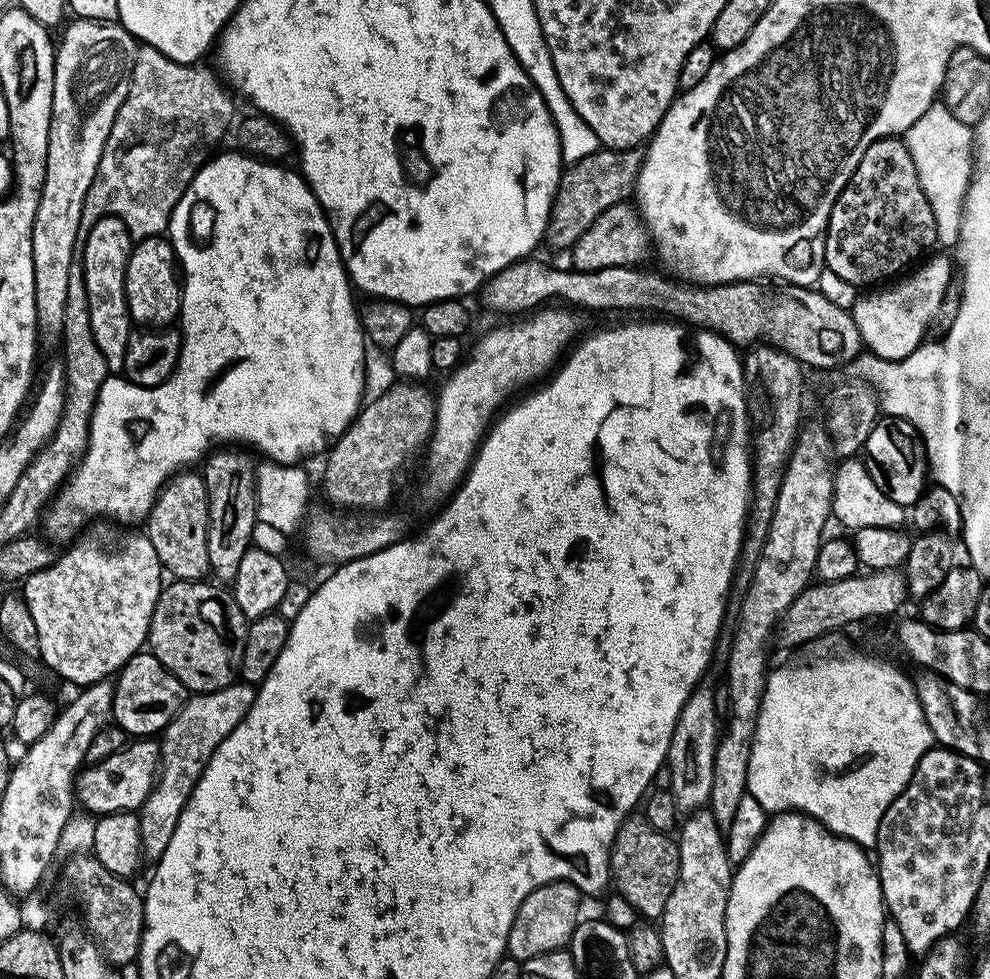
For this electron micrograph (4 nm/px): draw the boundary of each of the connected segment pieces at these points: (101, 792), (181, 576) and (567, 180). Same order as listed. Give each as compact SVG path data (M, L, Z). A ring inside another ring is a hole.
M136 738L123 750L110 754L110 758L88 764L77 775L74 796L92 814L106 812L136 812L156 785L160 771L160 745L152 738Z
M184 470L160 489L148 511L146 534L158 553L160 567L177 580L204 580L209 575L208 491L203 475Z
M601 147L599 152L567 165L560 174L560 184L556 187L543 243L549 244L553 253L571 250L574 242L586 234L602 210L610 210L610 206L625 203L635 193L636 179L642 170L643 161L644 152L640 148Z

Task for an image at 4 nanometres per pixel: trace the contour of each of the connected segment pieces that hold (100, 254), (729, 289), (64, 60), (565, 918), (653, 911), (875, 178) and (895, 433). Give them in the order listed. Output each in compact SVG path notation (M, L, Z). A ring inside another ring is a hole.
M102 216L83 237L82 274L86 302L90 302L90 330L94 330L94 342L106 358L109 373L120 374L126 362L126 346L134 331L134 321L126 302L126 266L132 253L134 241L128 228L117 216Z
M525 257L500 270L481 285L478 298L488 309L500 314L526 314L553 301L550 299L556 296L564 299L565 305L577 304L580 308L593 308L596 312L612 312L615 308L649 308L652 311L649 313L663 314L688 326L697 324L697 329L716 332L737 346L767 342L774 348L781 348L809 369L836 368L839 364L848 366L862 352L858 326L851 311L834 306L834 302L815 287L784 286L775 296L763 288L763 283L750 280L693 286L677 282L667 275L643 272L645 269L640 266L593 272L561 271L547 261L544 263L536 259Z
M79 18L71 22L64 32L64 41L59 41L56 48L48 169L32 227L36 330L39 343L48 348L55 344L57 347L64 335L62 318L66 314L70 262L74 262L82 236L82 206L96 177L110 126L114 126L114 118L128 93L138 47L136 37L119 23Z
M555 880L538 886L522 902L508 935L507 955L518 961L529 960L538 954L564 948L571 941L578 921L581 919L580 900L582 894L569 880Z
M643 814L629 815L620 823L612 843L610 876L614 888L616 884L615 891L627 900L634 913L648 922L659 921L678 882L679 869L680 845L669 833L656 830Z
M887 136L874 142L870 150L862 154L862 162L858 162L858 170L854 170L850 182L834 202L834 210L830 210L828 231L824 234L824 267L838 274L838 278L846 278L846 282L851 284L876 286L903 273L909 265L919 261L929 251L928 247L933 247L935 244L934 210L922 190L920 172L914 166L914 158L908 145L903 139L895 136Z
M884 416L877 419L876 424L872 427L870 438L864 444L863 451L868 452L866 463L870 478L880 487L885 494L896 504L911 506L924 493L926 487L926 457L924 455L924 444L916 428L908 420L900 420L897 416Z

